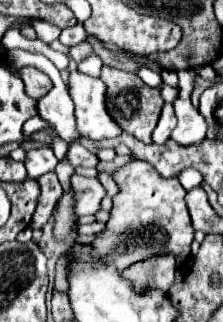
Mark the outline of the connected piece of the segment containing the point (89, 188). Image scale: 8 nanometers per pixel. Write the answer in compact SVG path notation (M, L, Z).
M73 175L71 177L71 189L73 189L73 209L77 215L93 215L99 211L101 199L105 197L105 189L97 179Z

